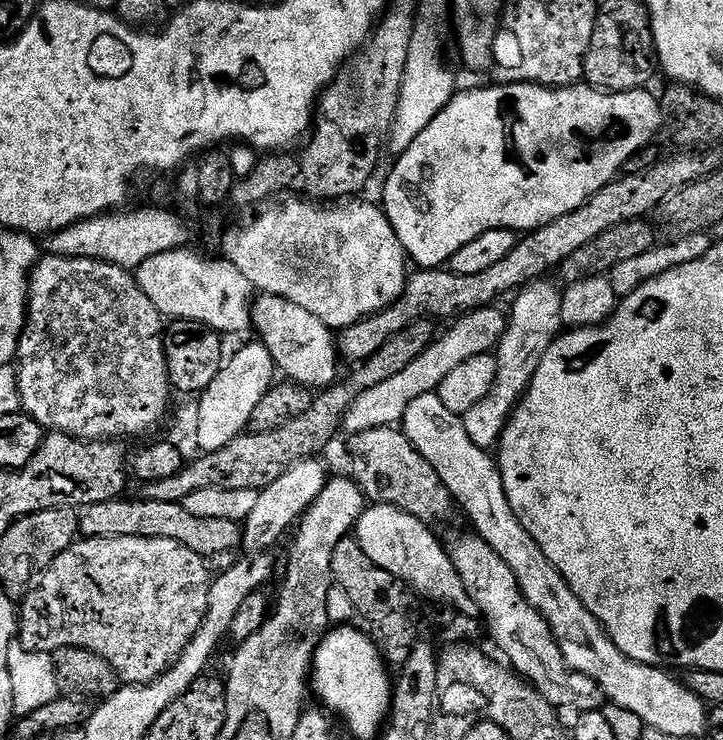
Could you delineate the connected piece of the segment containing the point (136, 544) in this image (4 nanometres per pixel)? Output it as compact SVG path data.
M87 538L77 539L62 554L54 558L54 562L45 572L40 573L38 579L28 590L18 608L18 644L27 652L54 653L59 648L85 648L110 662L125 685L149 684L152 680L162 675L167 668L176 663L177 658L186 650L186 646L194 638L198 626L202 624L202 618L206 614L206 606L210 598L212 580L208 576L208 568L205 557L194 554L194 550L186 550L178 542L170 542L170 538L102 538L90 540Z

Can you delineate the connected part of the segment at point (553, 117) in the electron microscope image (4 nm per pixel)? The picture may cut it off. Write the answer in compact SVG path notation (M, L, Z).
M581 82L574 84L570 87L560 87L560 88L548 88L542 84L532 84L532 83L518 83L518 84L493 84L488 88L476 88L474 90L459 91L453 96L452 100L441 110L438 115L435 116L434 120L430 122L429 126L426 126L422 133L418 134L418 137L407 147L404 152L397 155L397 160L389 172L386 182L384 184L384 190L382 192L381 205L384 212L387 214L388 221L391 224L391 228L395 232L395 236L399 240L399 244L403 246L405 255L412 261L412 259L417 263L416 266L419 269L427 270L429 268L440 268L452 257L452 264L450 264L451 271L457 272L458 274L478 274L481 270L486 270L489 266L495 266L499 259L504 258L506 254L510 254L510 250L514 250L518 236L517 233L512 232L492 232L495 228L512 228L518 230L517 232L529 232L534 229L541 228L544 225L548 225L550 222L558 217L562 217L563 214L568 214L570 211L577 209L578 206L585 203L588 198L592 197L594 193L605 187L612 180L614 180L620 173L620 167L622 167L636 152L644 149L657 134L658 130L661 131L663 127L663 116L661 114L660 102L656 94L652 94L649 89L636 89L634 91L624 91L624 92L606 92L603 89L598 89L592 87L592 85Z

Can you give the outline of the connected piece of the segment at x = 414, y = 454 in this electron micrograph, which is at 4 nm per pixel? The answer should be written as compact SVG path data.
M399 427L375 428L354 432L348 439L348 460L352 463L351 479L364 491L365 501L389 504L414 518L425 522L444 520L454 512L452 495L446 490L442 478L418 454L418 450L405 438Z

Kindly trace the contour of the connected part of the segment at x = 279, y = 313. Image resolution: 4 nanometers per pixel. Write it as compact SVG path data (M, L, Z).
M260 294L255 297L251 309L251 327L254 332L256 328L260 335L257 336L259 343L264 344L266 350L270 350L277 369L283 375L285 372L289 381L303 384L309 390L323 390L337 383L338 353L333 329L314 318L310 310L302 310L302 306L294 306L294 302L286 298Z

